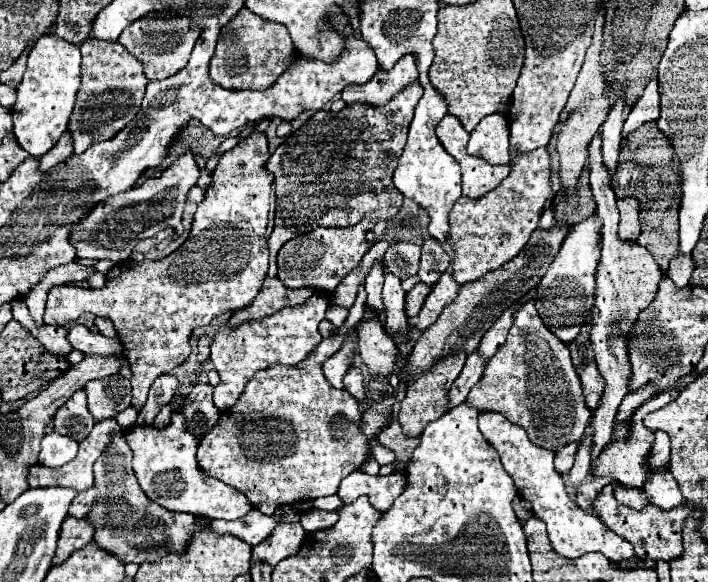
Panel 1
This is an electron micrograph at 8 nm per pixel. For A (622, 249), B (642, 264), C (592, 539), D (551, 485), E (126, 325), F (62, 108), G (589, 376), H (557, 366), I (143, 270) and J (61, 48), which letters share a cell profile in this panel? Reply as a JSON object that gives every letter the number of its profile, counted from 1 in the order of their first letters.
{"A":1,"B":1,"C":2,"D":2,"E":3,"F":4,"G":5,"H":6,"I":3,"J":4}

